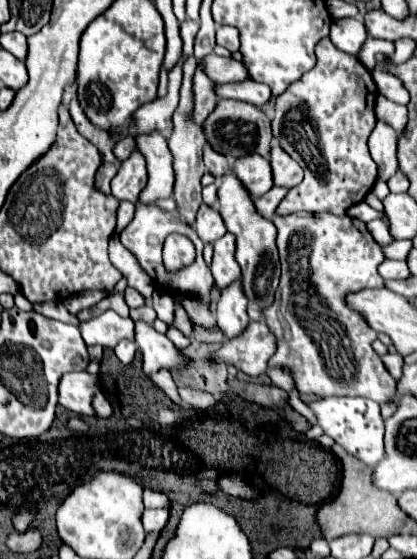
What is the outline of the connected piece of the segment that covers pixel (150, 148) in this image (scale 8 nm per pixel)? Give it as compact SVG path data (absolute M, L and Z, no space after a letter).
M147 132L135 136L137 150L147 160L147 172L149 182L143 188L139 196L139 204L155 204L159 198L171 198L173 196L173 156L167 148L167 138L163 134Z

